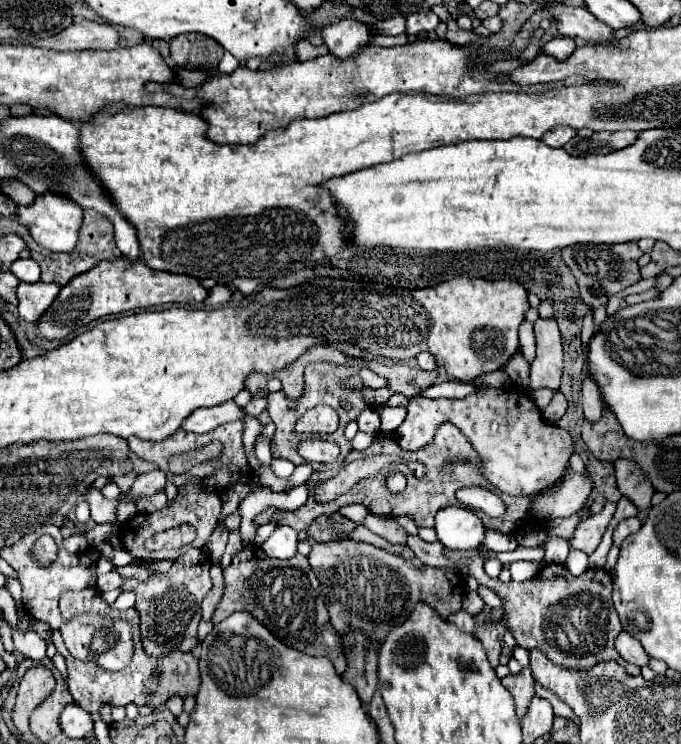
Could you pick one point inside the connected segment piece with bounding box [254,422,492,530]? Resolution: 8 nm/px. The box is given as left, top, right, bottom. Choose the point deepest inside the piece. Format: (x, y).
(451, 463)

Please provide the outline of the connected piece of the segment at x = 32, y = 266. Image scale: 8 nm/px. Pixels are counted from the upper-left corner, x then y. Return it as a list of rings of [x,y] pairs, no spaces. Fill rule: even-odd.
[[[28,258],[28,260],[18,260],[10,266],[10,272],[22,280],[22,282],[38,282],[40,280],[40,266]]]

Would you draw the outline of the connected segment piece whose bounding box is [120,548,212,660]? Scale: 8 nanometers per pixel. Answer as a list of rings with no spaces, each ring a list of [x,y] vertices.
[[[190,548],[186,550],[168,572],[156,572],[148,580],[126,578],[120,586],[120,592],[134,592],[136,594],[136,612],[140,616],[140,638],[144,652],[150,658],[162,658],[168,652],[182,650],[190,652],[198,646],[196,628],[200,622],[200,602],[210,592],[210,554],[206,550]]]

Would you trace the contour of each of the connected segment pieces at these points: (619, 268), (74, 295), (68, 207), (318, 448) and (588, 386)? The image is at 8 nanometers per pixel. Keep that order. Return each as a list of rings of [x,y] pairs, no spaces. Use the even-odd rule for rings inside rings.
[[[626,242],[618,246],[566,246],[562,250],[562,258],[578,282],[580,296],[590,308],[598,308],[600,304],[606,304],[612,294],[640,280],[640,272],[638,272],[640,256],[642,250],[638,248],[636,242]]]
[[[124,258],[116,262],[100,262],[88,272],[82,272],[74,276],[56,296],[52,306],[40,316],[38,324],[38,336],[44,340],[56,340],[66,338],[96,318],[128,312],[136,308],[152,308],[152,306],[164,306],[164,304],[200,304],[208,290],[200,286],[196,278],[180,276],[180,274],[166,274],[158,270],[150,270],[142,260],[136,264],[128,264]]]
[[[48,190],[44,194],[36,194],[32,204],[18,206],[16,216],[18,216],[18,222],[28,228],[30,236],[46,250],[70,252],[76,246],[78,228],[82,222],[82,208],[76,206],[70,198],[64,198],[64,194],[56,194],[52,190]]]
[[[304,440],[298,446],[298,452],[306,462],[318,462],[318,464],[332,464],[340,454],[338,446],[328,440]]]
[[[586,378],[582,386],[582,404],[584,404],[586,420],[592,424],[598,422],[602,416],[602,402],[600,402],[598,388],[594,386],[594,382],[590,382],[590,378]]]

